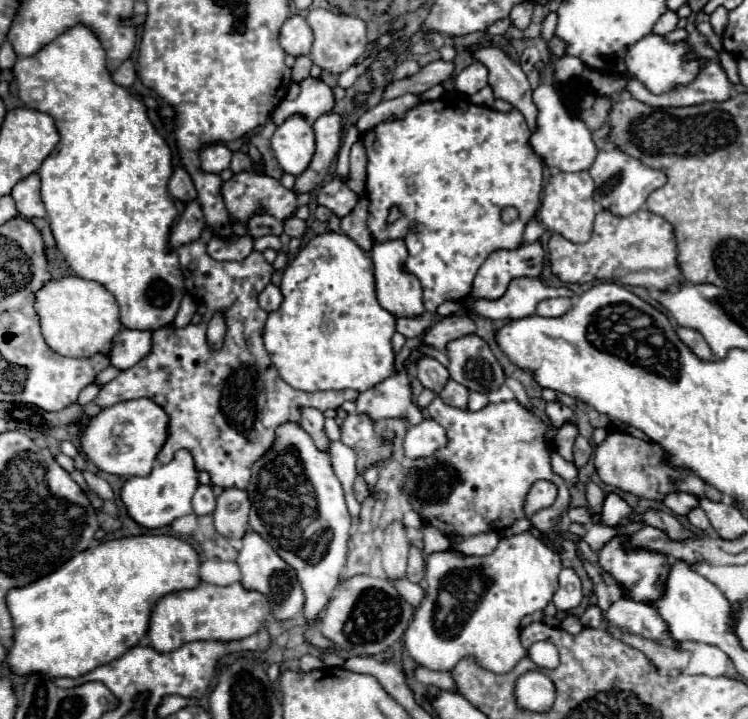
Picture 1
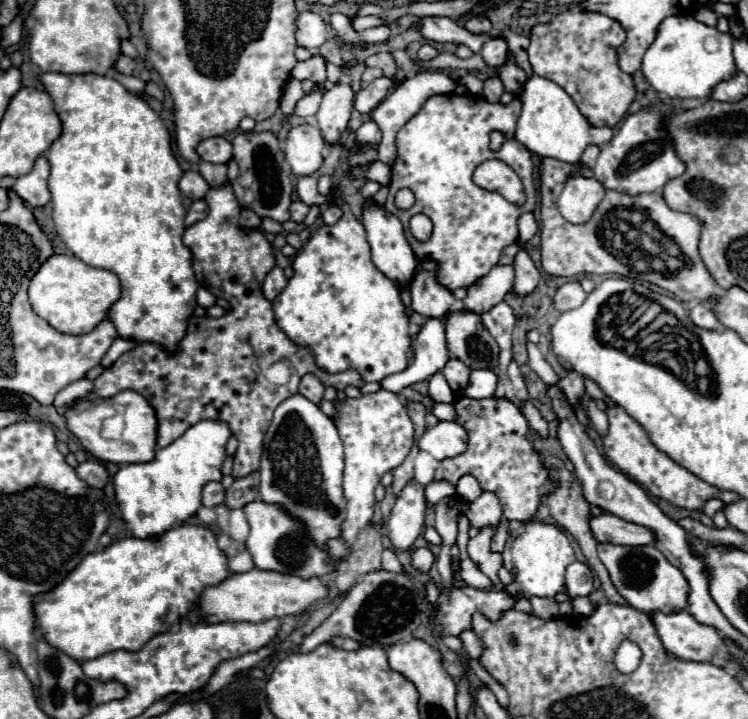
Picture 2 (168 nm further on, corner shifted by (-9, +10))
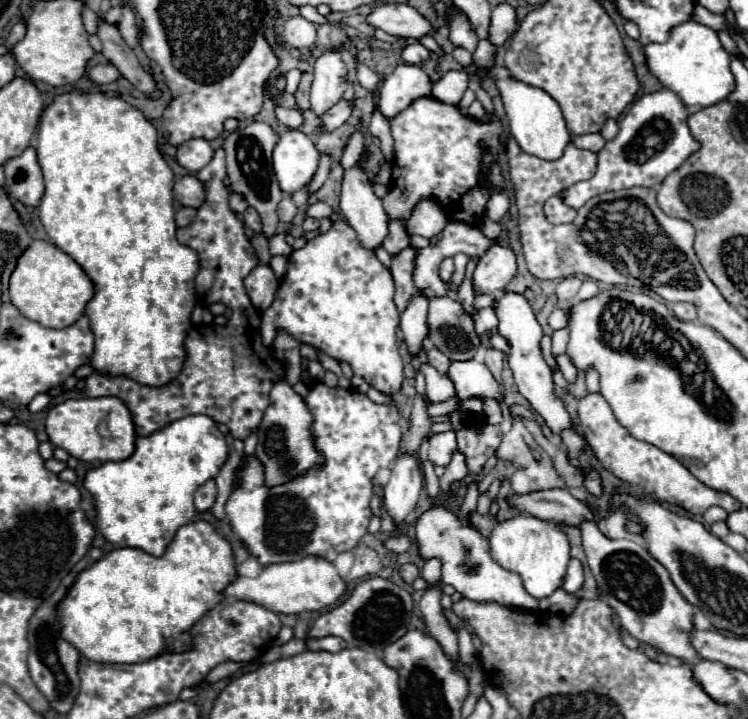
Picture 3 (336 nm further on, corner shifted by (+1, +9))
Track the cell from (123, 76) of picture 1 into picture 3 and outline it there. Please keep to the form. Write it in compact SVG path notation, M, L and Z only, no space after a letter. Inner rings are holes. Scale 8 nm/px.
M106 63L106 65L96 65L90 69L90 77L96 85L106 85L106 83L112 83L120 77L118 69L112 65L112 63Z

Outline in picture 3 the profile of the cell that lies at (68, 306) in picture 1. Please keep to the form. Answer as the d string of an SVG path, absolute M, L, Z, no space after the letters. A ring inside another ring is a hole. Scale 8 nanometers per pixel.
M32 241L32 245L18 259L18 265L10 277L10 299L16 309L30 321L50 329L74 325L84 315L84 309L92 297L94 285L84 269L80 269L72 257L48 241Z

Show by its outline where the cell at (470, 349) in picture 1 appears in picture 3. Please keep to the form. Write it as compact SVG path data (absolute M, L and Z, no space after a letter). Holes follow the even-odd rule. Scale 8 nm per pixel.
M448 295L430 299L428 309L428 339L438 351L442 351L452 361L474 359L480 337L474 331L472 317L462 309L462 305Z

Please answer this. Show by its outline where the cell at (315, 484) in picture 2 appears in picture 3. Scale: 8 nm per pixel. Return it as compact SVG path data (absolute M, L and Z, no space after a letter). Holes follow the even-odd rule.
M280 381L272 387L270 405L258 427L256 443L256 459L264 465L264 485L284 485L292 481L292 477L300 477L308 473L308 469L324 465L324 455L316 449L312 437L312 421L314 417L308 411L304 399L294 393L286 381Z

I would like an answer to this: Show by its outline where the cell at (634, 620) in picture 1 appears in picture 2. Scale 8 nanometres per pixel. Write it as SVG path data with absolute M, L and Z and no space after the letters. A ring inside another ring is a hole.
M688 610L674 616L662 616L660 612L652 616L658 636L666 652L696 662L710 662L714 656L732 660L720 632L712 626L696 622Z

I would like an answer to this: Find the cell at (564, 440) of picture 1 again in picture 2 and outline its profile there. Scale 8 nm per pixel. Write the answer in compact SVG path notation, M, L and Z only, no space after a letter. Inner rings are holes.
M568 370L564 378L558 380L558 386L566 392L566 398L576 406L576 402L582 398L584 394L584 378L574 372L574 370Z

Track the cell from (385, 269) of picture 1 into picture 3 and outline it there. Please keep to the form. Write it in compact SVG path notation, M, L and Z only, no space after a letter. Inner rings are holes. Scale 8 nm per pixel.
M354 133L344 149L342 155L342 165L346 169L344 173L344 181L342 181L342 197L340 197L340 213L342 217L348 221L348 225L352 225L352 229L358 235L358 241L364 249L368 251L376 251L382 241L388 235L388 215L382 207L382 201L374 195L372 191L372 183L368 181L366 173L362 171L362 153L364 153L364 141L360 133Z

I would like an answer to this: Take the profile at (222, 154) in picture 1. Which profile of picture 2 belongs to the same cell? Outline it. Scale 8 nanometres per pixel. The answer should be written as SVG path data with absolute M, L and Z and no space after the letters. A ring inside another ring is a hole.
M208 138L196 146L198 156L210 164L226 164L232 158L232 144L224 138Z

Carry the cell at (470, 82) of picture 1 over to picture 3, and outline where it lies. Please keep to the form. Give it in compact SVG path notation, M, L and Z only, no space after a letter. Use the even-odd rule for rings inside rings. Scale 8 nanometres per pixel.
M502 3L502 5L494 7L490 29L488 29L488 41L492 41L492 45L496 45L496 49L498 49L506 43L506 39L514 31L516 31L516 11L514 11L514 7L510 7L508 3Z

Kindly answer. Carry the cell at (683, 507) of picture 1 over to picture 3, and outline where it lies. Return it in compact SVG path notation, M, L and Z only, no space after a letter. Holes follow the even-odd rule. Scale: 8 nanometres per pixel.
M710 507L702 517L710 525L710 523L716 523L716 521L724 521L728 517L728 513L722 507Z

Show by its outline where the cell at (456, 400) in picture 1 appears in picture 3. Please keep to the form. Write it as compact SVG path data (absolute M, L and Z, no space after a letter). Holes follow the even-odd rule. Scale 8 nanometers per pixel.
M430 349L430 351L426 351L426 355L428 355L428 365L432 365L440 375L448 375L450 359L444 357L444 353L440 353L438 349Z

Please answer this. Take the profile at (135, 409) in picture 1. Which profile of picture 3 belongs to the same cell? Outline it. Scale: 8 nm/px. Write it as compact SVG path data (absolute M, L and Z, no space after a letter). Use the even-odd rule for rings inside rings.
M72 397L54 407L50 407L46 415L46 433L56 447L66 449L72 457L82 461L124 461L124 457L132 455L136 449L136 431L132 425L132 413L118 397ZM100 419L108 421L112 439L102 439L96 431L96 423Z

